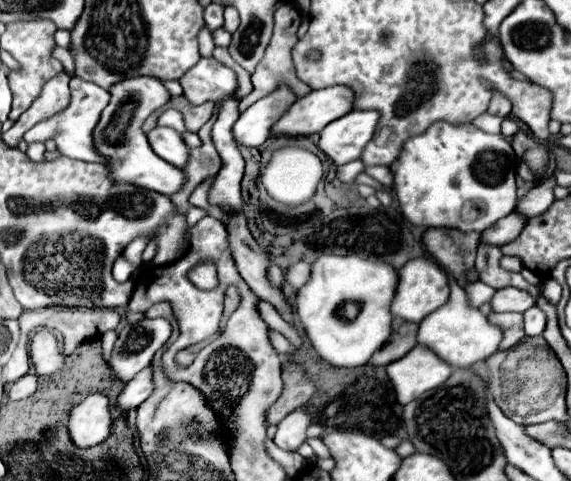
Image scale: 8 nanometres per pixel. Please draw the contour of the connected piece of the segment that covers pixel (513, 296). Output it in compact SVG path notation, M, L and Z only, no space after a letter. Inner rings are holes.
M517 287L499 289L499 291L495 291L495 295L491 299L491 307L497 313L503 313L503 311L525 313L533 305L535 305L535 299L527 291L521 291Z

